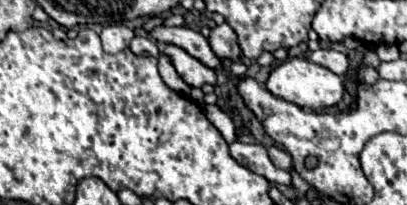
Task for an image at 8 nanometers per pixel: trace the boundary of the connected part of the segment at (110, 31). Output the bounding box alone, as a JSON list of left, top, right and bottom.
[101,22,135,54]

